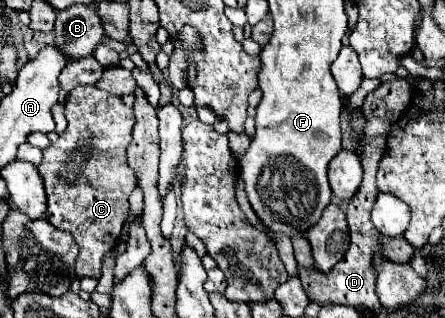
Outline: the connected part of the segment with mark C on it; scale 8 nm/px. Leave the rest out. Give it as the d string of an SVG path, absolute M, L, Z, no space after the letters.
M77 86L67 96L65 118L69 122L67 130L59 134L57 142L43 148L43 162L39 164L39 174L45 182L45 192L47 192L47 220L55 228L69 232L75 238L79 246L75 274L79 278L83 276L99 278L101 262L107 256L107 252L117 244L117 238L123 230L123 222L129 210L127 198L137 184L135 172L127 164L127 146L131 142L135 116L133 110L125 106L125 102L119 96L103 92L97 86Z

